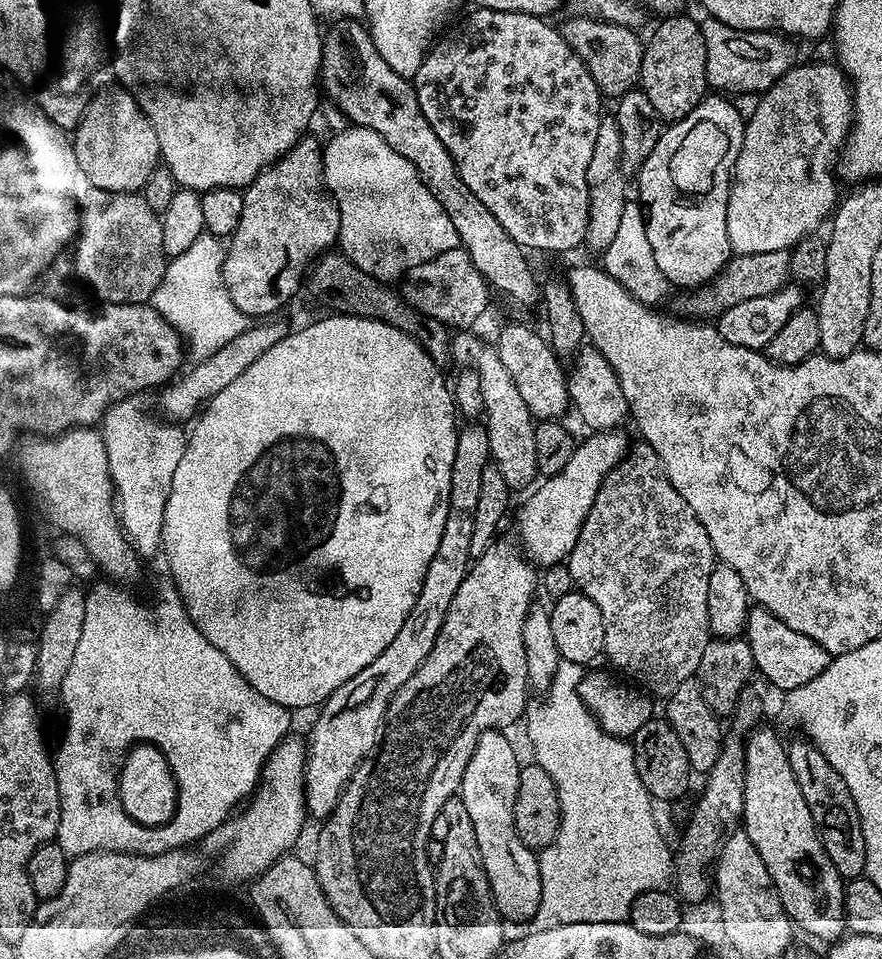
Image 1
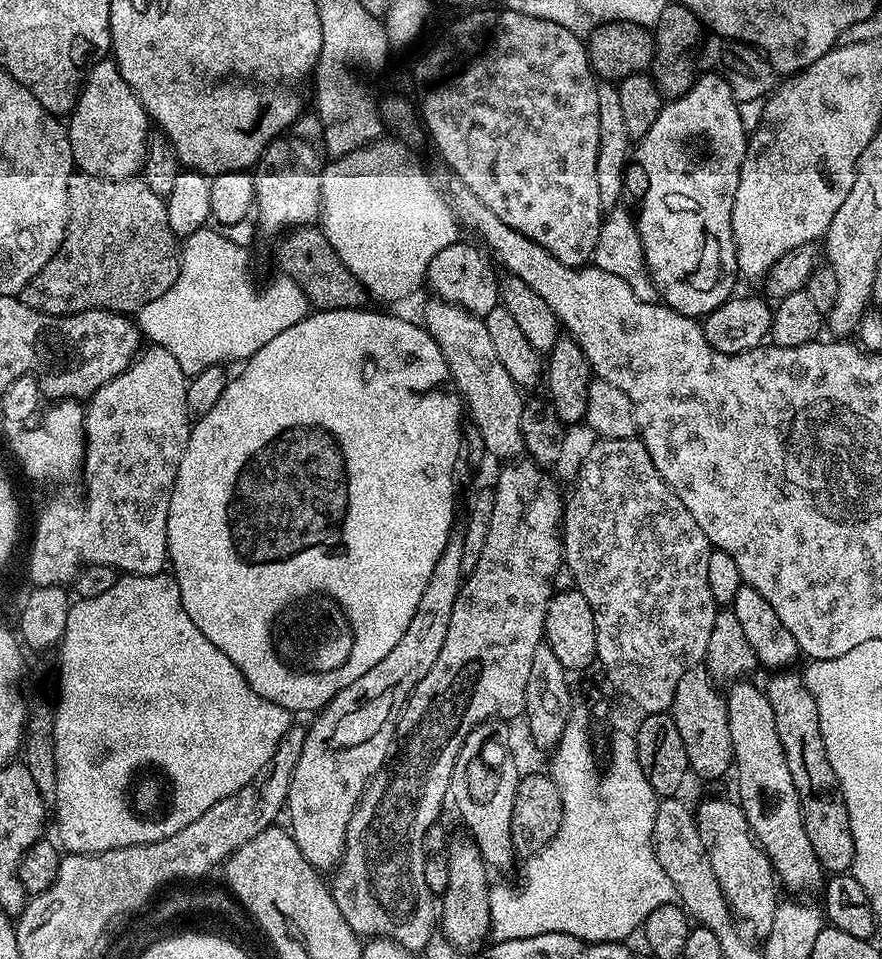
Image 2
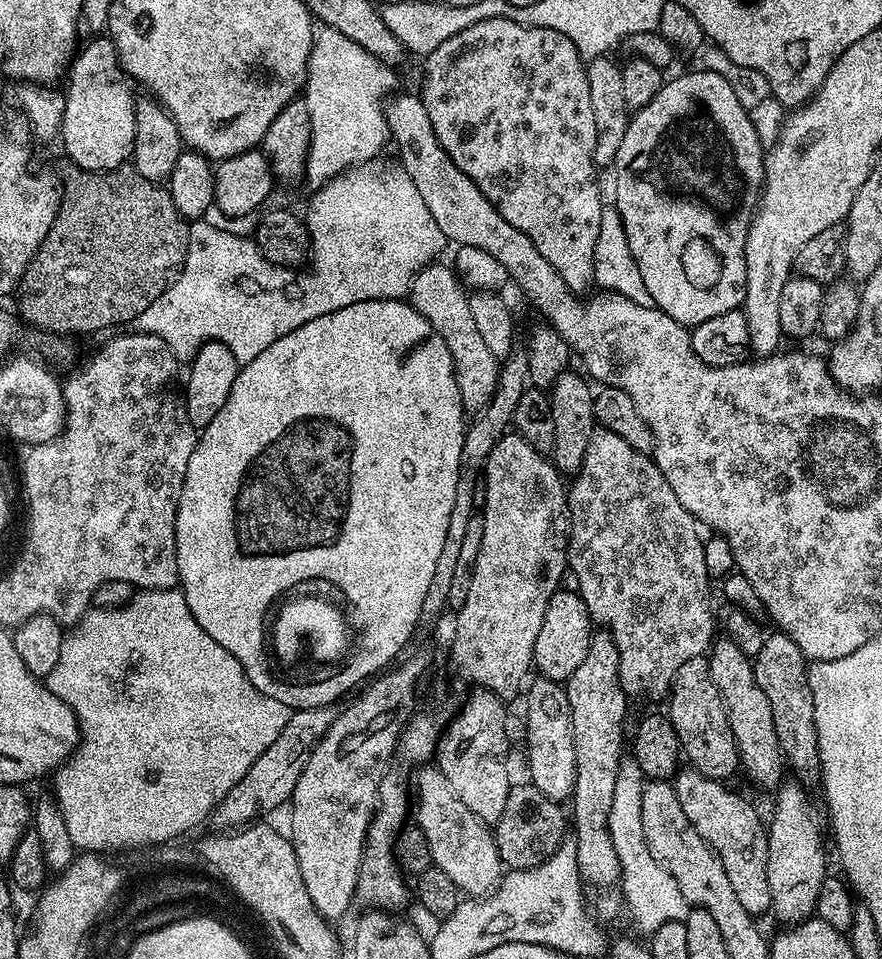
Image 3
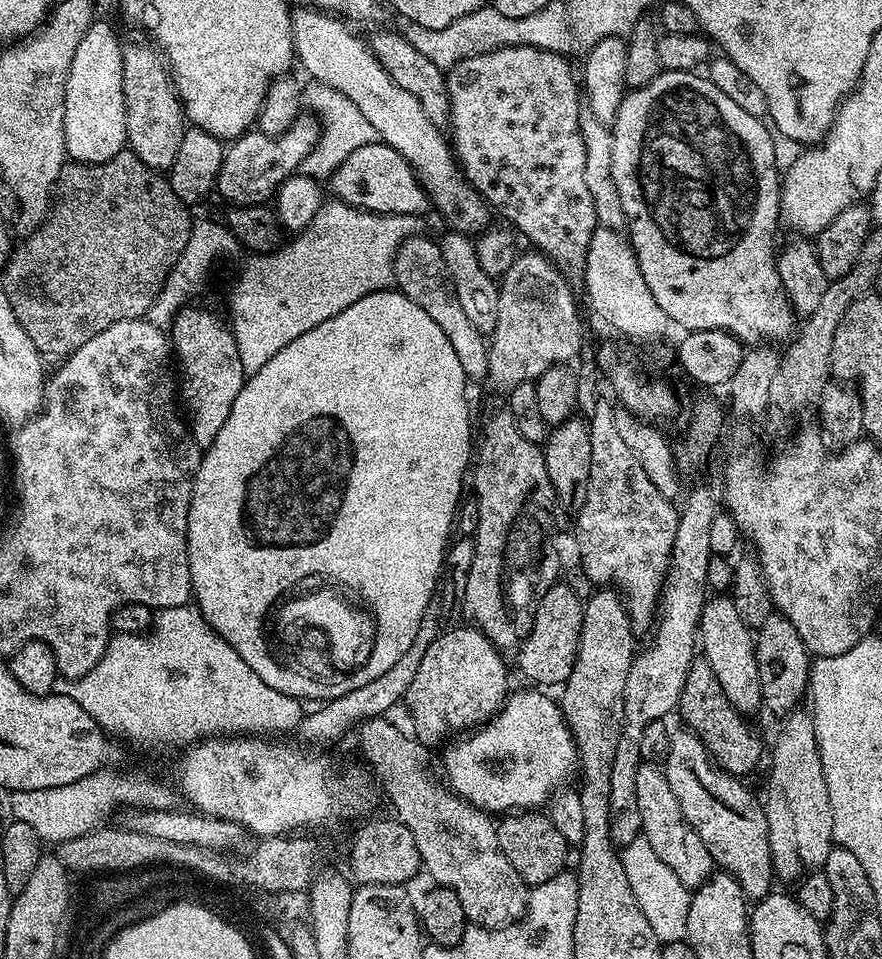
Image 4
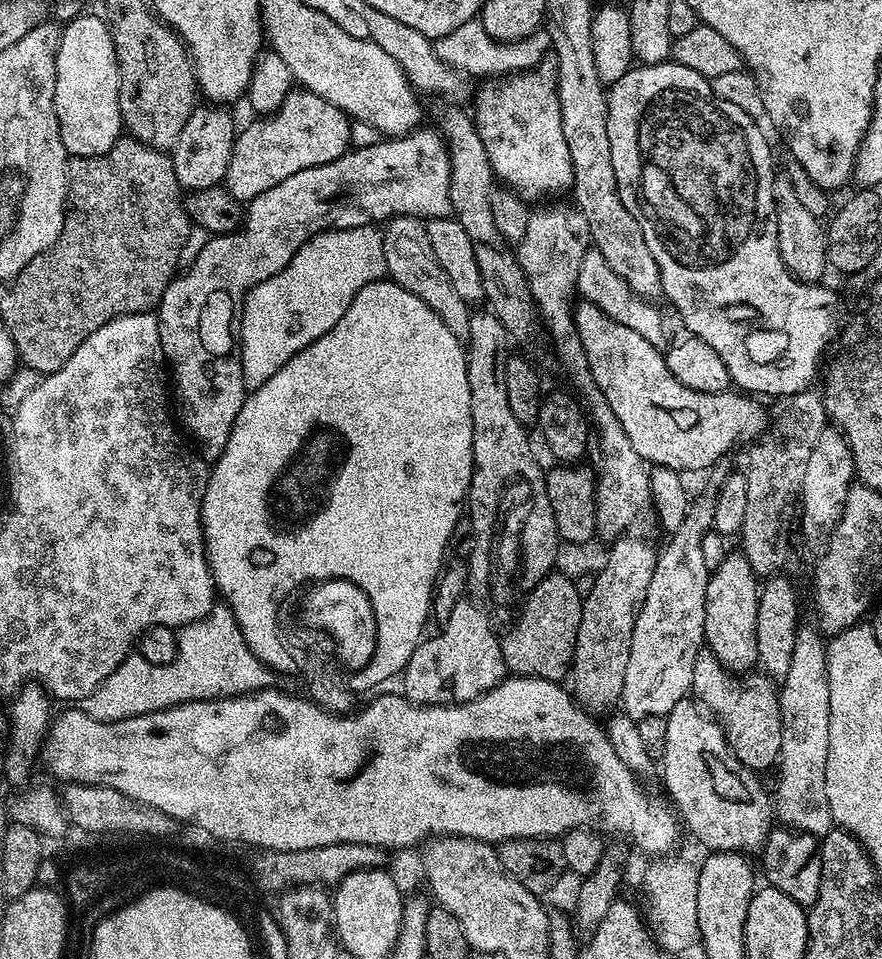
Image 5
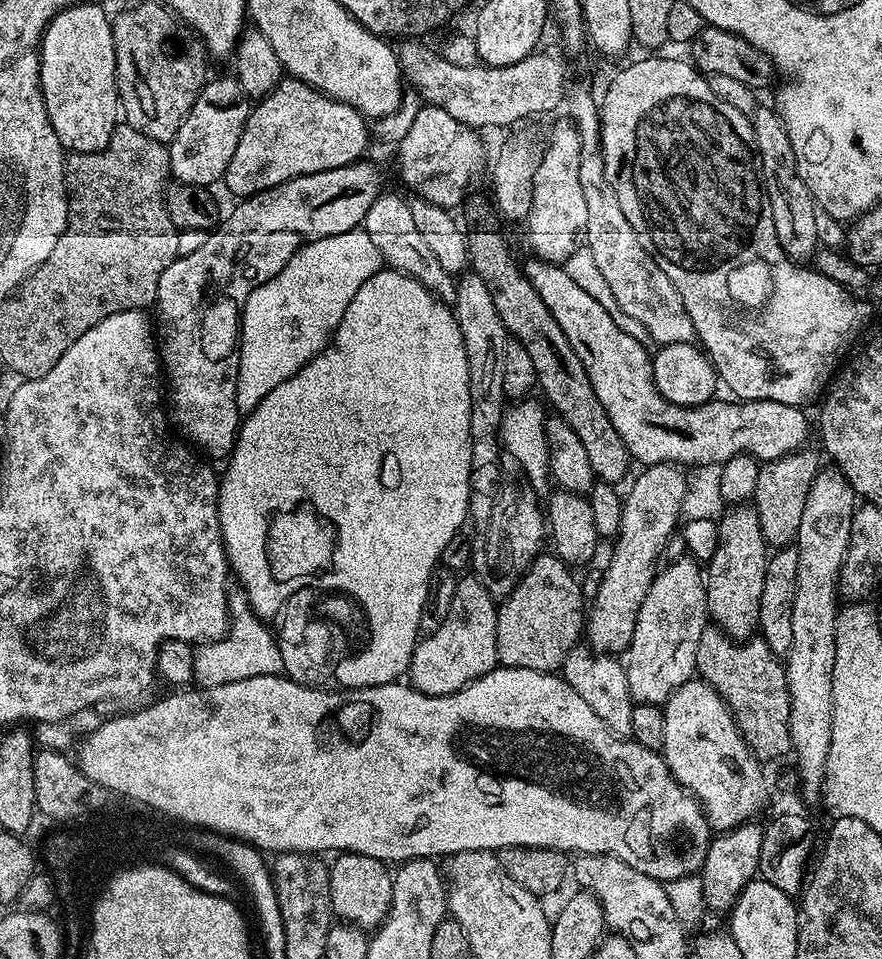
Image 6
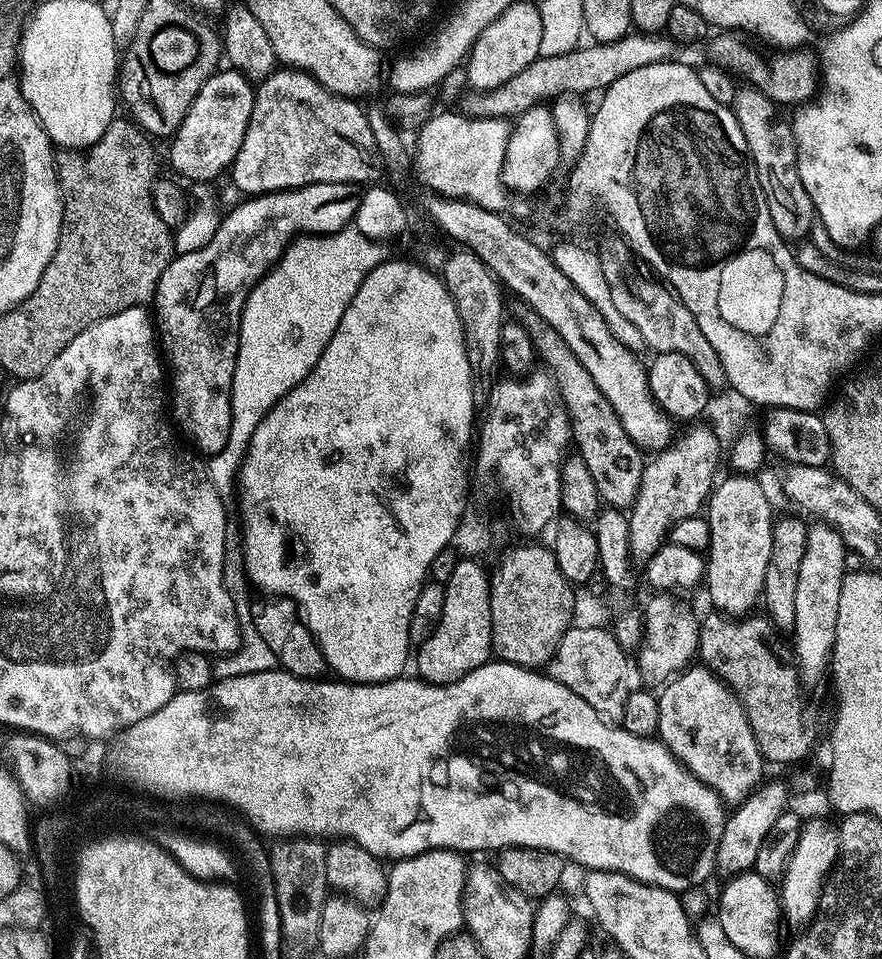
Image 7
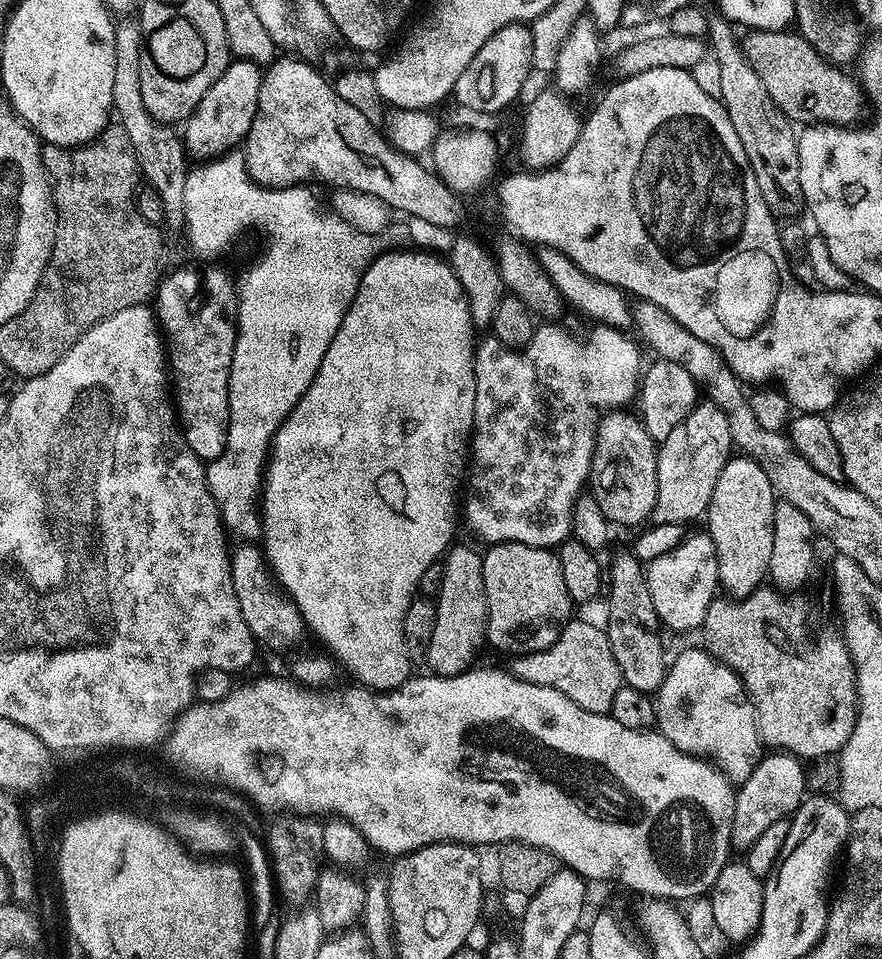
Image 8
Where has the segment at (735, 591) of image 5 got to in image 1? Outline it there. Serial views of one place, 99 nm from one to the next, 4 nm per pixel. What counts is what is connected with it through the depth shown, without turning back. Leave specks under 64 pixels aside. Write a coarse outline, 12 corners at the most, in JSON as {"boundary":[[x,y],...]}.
{"boundary":[[785,741],[744,745],[742,831],[799,931],[846,932],[844,877]]}

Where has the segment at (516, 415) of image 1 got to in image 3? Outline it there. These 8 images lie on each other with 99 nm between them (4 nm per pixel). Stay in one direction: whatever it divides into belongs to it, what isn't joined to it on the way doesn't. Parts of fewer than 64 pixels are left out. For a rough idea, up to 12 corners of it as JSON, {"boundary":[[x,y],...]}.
{"boundary":[[451,267],[417,272],[407,299],[446,342],[465,409],[492,401],[502,367]]}

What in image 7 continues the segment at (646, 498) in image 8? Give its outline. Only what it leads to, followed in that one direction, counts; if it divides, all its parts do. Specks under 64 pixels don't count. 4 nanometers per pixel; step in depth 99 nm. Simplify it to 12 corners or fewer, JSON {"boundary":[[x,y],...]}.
{"boundary":[[534,311],[526,326],[601,501],[631,509],[645,453],[586,366]]}

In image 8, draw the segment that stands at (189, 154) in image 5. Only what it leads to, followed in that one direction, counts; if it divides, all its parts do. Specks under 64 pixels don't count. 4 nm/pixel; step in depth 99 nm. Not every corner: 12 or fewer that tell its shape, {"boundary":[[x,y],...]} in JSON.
{"boundary":[[233,59],[183,125],[193,157],[243,145],[261,65]]}

